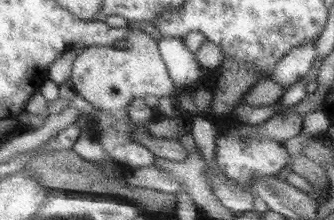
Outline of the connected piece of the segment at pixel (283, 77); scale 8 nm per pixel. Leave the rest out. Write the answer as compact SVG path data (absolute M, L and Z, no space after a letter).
M318 38L305 40L299 46L287 52L277 63L271 79L281 85L289 86L295 84L302 76L310 71L316 53Z

